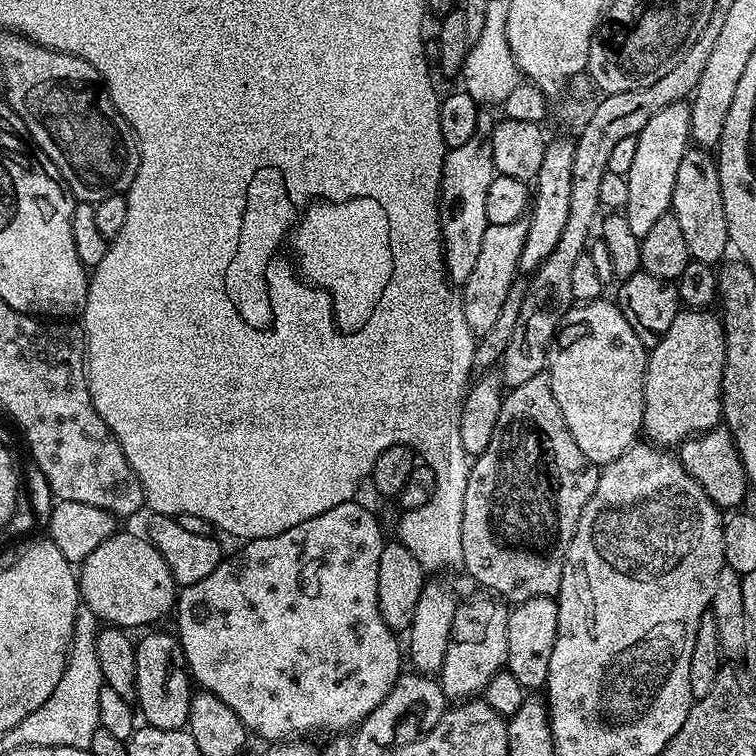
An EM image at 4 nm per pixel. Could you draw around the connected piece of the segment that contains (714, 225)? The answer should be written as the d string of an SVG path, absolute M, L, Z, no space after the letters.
M699 146L689 147L678 162L678 174L674 178L674 194L671 211L682 226L689 257L703 264L719 265L729 251L730 241L726 226L726 210L722 206L720 170L715 159Z

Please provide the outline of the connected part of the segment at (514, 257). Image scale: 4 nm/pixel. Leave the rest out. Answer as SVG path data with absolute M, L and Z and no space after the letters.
M528 220L506 222L506 226L488 225L486 234L482 234L482 254L478 254L478 263L474 266L470 278L462 285L462 299L466 326L470 326L473 334L488 332L498 319L506 294L510 286L518 279L518 269L522 258L522 246L526 246Z

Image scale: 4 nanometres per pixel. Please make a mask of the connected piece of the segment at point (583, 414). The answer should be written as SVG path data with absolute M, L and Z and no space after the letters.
M611 299L577 303L560 319L560 328L548 348L546 371L552 383L554 398L558 398L562 418L574 442L578 442L578 450L582 450L582 454L586 454L592 464L603 466L614 462L637 443L644 426L644 371L647 365L645 344L638 334L634 334L634 330L630 330L630 322L626 322L622 310Z

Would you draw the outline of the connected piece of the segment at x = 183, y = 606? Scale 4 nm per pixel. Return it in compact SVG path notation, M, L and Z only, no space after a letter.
M347 500L326 514L318 514L290 530L282 530L277 536L267 536L257 540L249 539L233 556L225 555L220 564L202 582L194 582L181 587L174 609L178 639L184 651L191 679L203 691L214 694L242 718L245 728L253 737L261 736L264 742L291 742L297 738L308 738L311 732L347 733L355 729L390 694L392 687L402 675L402 644L396 641L397 633L386 626L378 606L378 558L386 543L384 532L376 521L376 516L368 508L363 508L356 500Z

